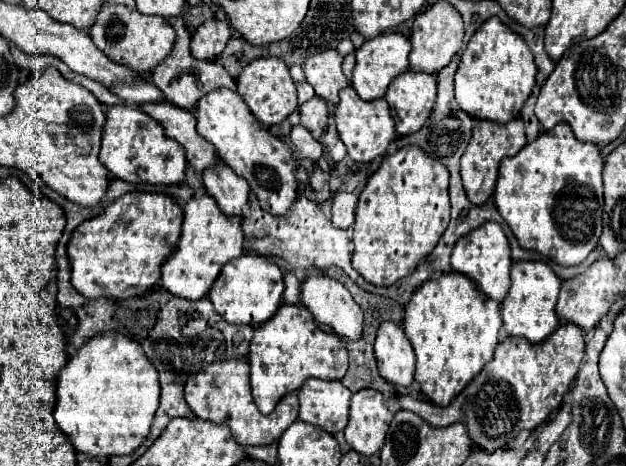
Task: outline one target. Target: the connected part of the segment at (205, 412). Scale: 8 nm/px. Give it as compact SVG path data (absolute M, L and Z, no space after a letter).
M228 358L228 360L218 360L212 362L206 368L196 370L194 374L188 376L184 384L184 398L192 412L200 420L216 422L216 424L228 424L232 430L232 436L236 438L238 444L242 446L266 446L276 442L282 432L298 420L298 396L296 392L286 394L278 406L274 408L272 414L262 414L258 406L254 404L252 390L250 390L250 380L248 380L248 370L250 364L246 358Z

